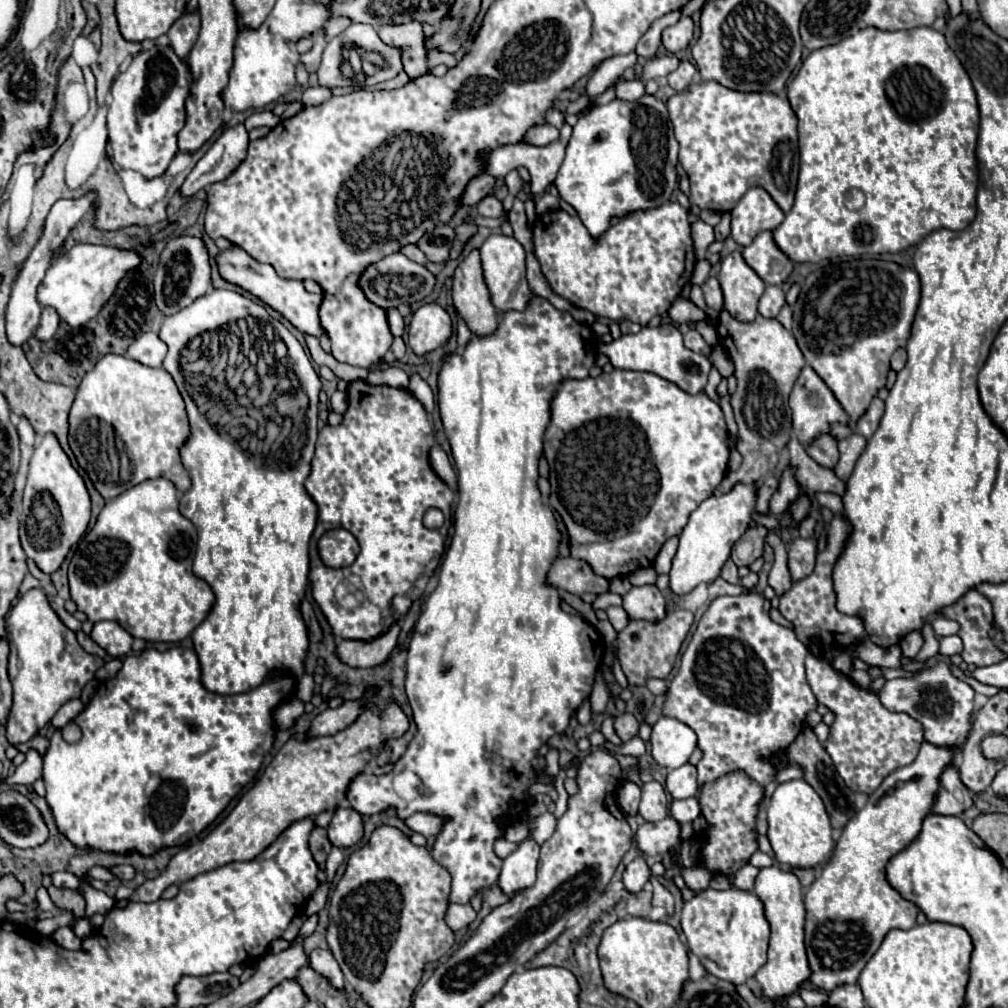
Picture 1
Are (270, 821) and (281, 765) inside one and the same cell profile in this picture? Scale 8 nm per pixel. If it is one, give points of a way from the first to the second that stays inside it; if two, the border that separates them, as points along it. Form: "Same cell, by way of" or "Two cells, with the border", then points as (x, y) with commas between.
Same cell, by way of (282, 800), (287, 793)

